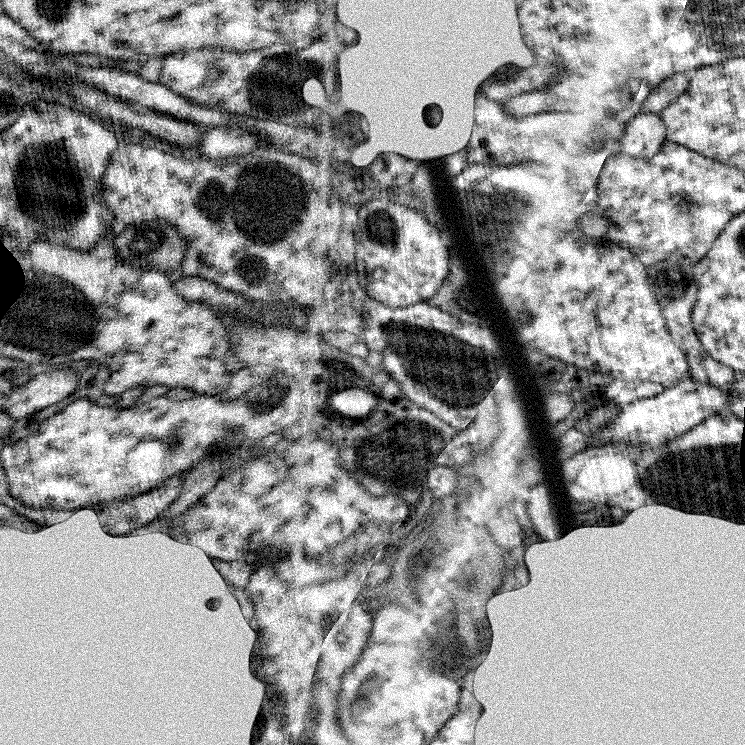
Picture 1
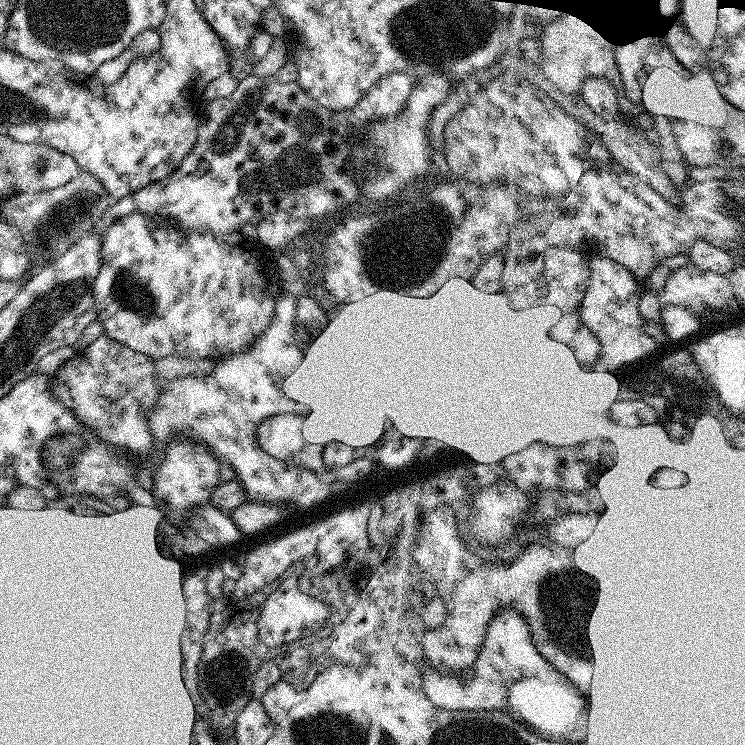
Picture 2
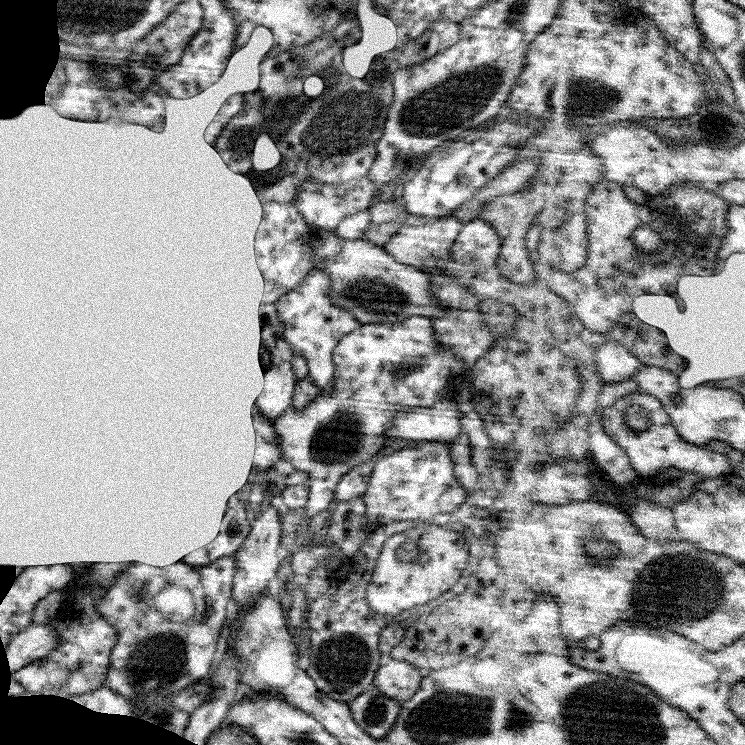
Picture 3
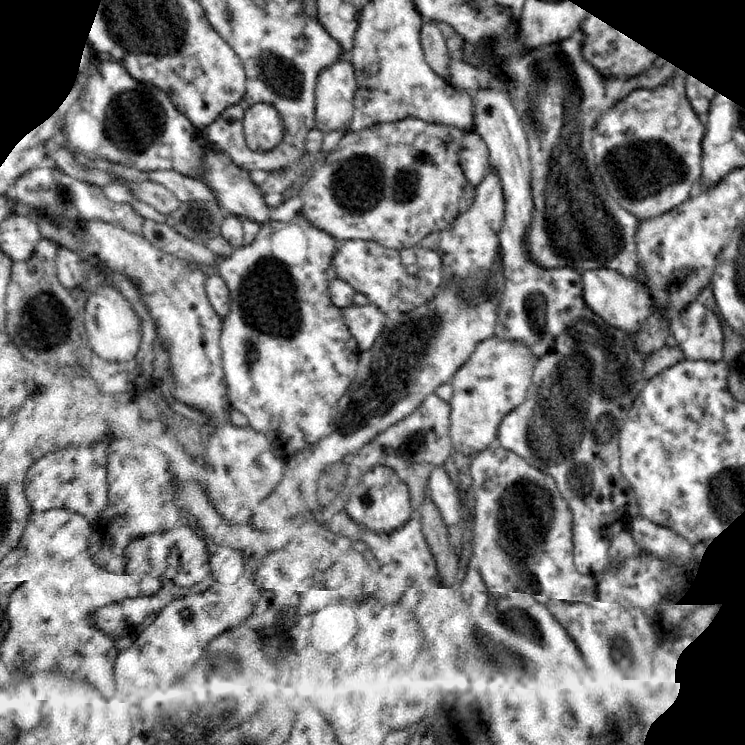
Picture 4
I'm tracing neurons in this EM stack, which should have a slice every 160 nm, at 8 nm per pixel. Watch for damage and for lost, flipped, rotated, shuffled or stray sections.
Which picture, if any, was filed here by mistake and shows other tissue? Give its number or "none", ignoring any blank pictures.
none

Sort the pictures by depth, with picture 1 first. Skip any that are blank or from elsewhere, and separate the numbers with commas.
1, 4, 3, 2

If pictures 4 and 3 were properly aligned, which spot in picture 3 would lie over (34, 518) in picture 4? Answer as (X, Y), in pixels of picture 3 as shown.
(640, 549)

